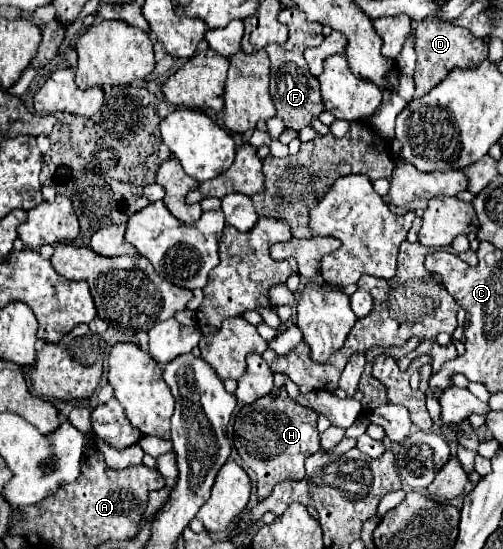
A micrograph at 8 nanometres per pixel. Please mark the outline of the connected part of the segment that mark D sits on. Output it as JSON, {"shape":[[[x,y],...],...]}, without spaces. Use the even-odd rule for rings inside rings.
{"shape":[[[425,18],[415,24],[415,50],[417,50],[417,68],[415,68],[415,98],[425,96],[433,86],[437,86],[453,68],[473,68],[487,60],[487,44],[481,38],[475,38],[469,30],[439,22],[437,18]]]}

